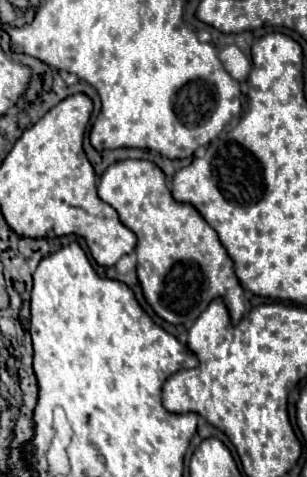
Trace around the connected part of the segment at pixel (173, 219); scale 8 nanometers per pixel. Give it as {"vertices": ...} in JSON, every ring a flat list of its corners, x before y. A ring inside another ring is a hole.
{"vertices":[[124,160,124,162,116,162,112,164,98,182,98,196,110,204,118,216,120,222,130,228,136,238,136,256,138,256,138,280,144,292,144,298,148,302,148,306,168,324,182,324,186,328,190,328,190,324,206,310,206,306,220,296,230,312,232,324,236,326,244,314,244,290,238,284,236,276,234,276,234,268,232,268,232,260,228,258,226,248,220,244,218,234,206,224,206,220,190,206,190,204,180,204,172,198,168,186,166,186,166,176,162,174,162,170,146,160],[172,268,198,268,192,270,194,278,186,280,186,274,180,276,172,276]]}

